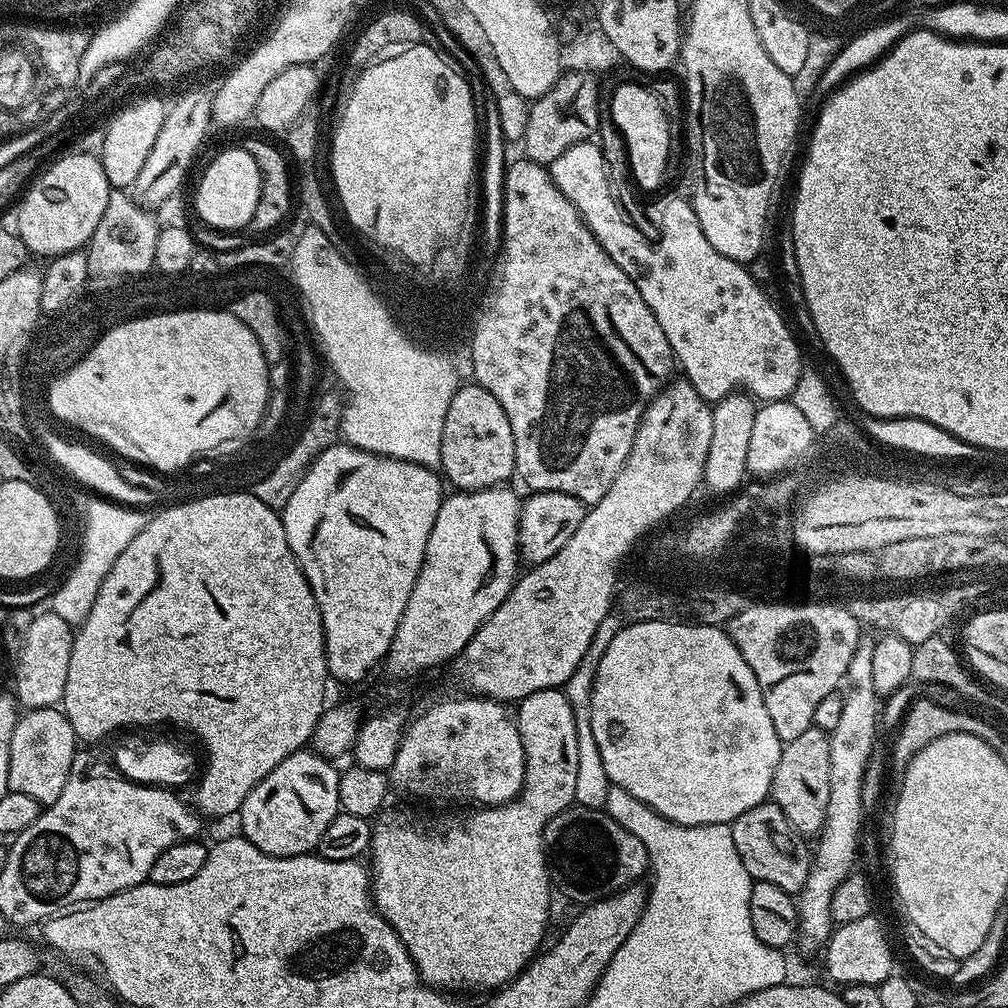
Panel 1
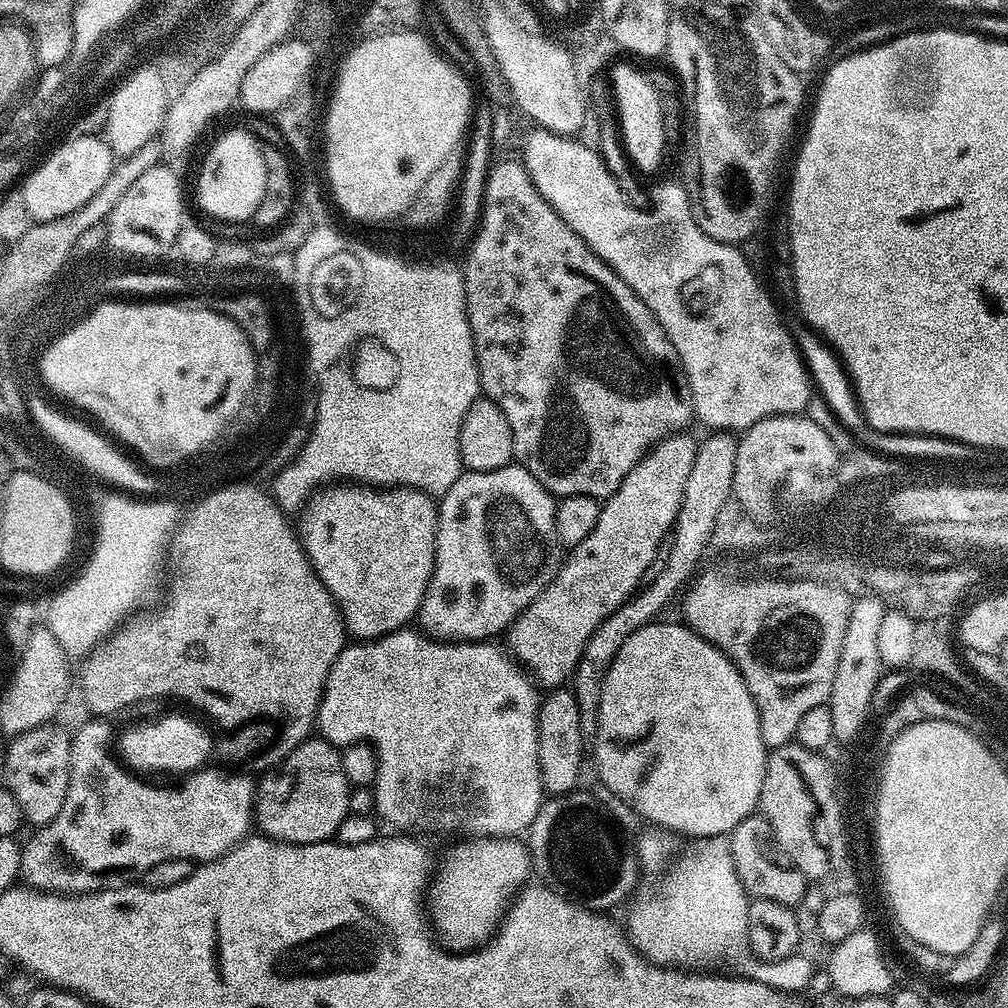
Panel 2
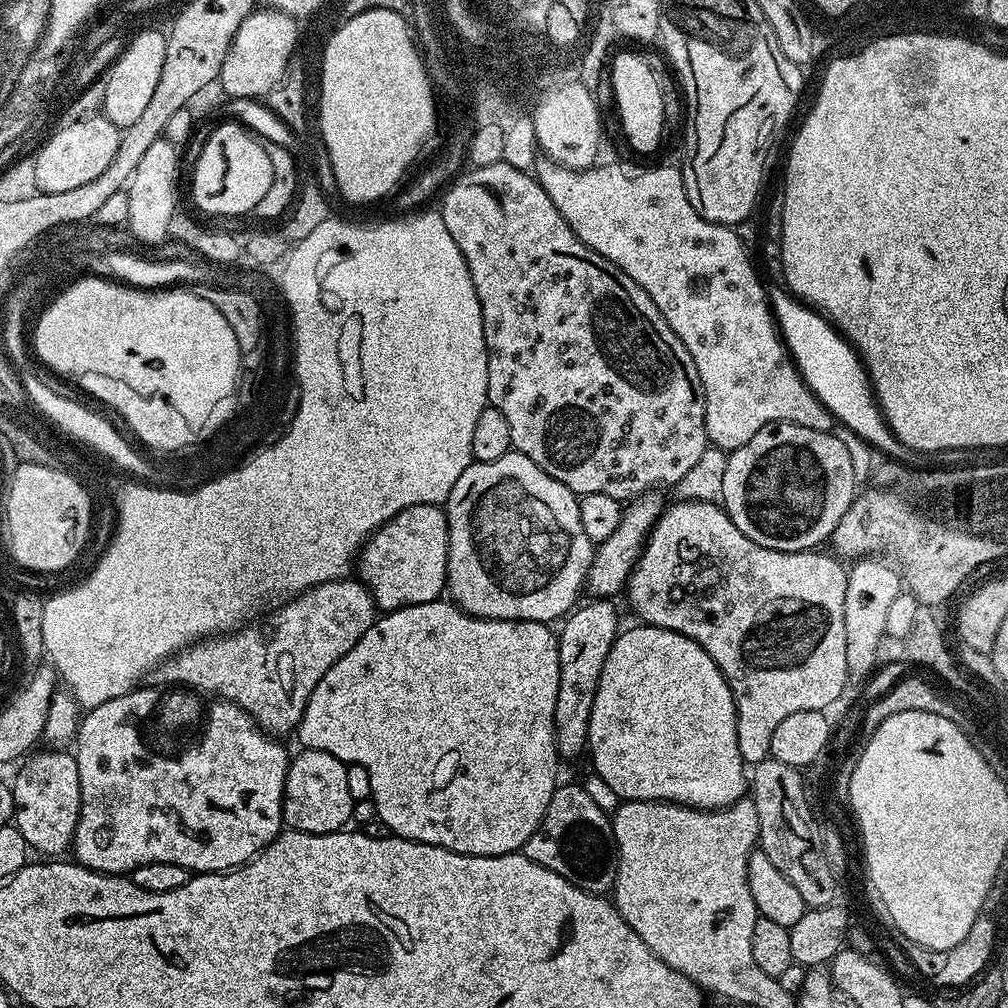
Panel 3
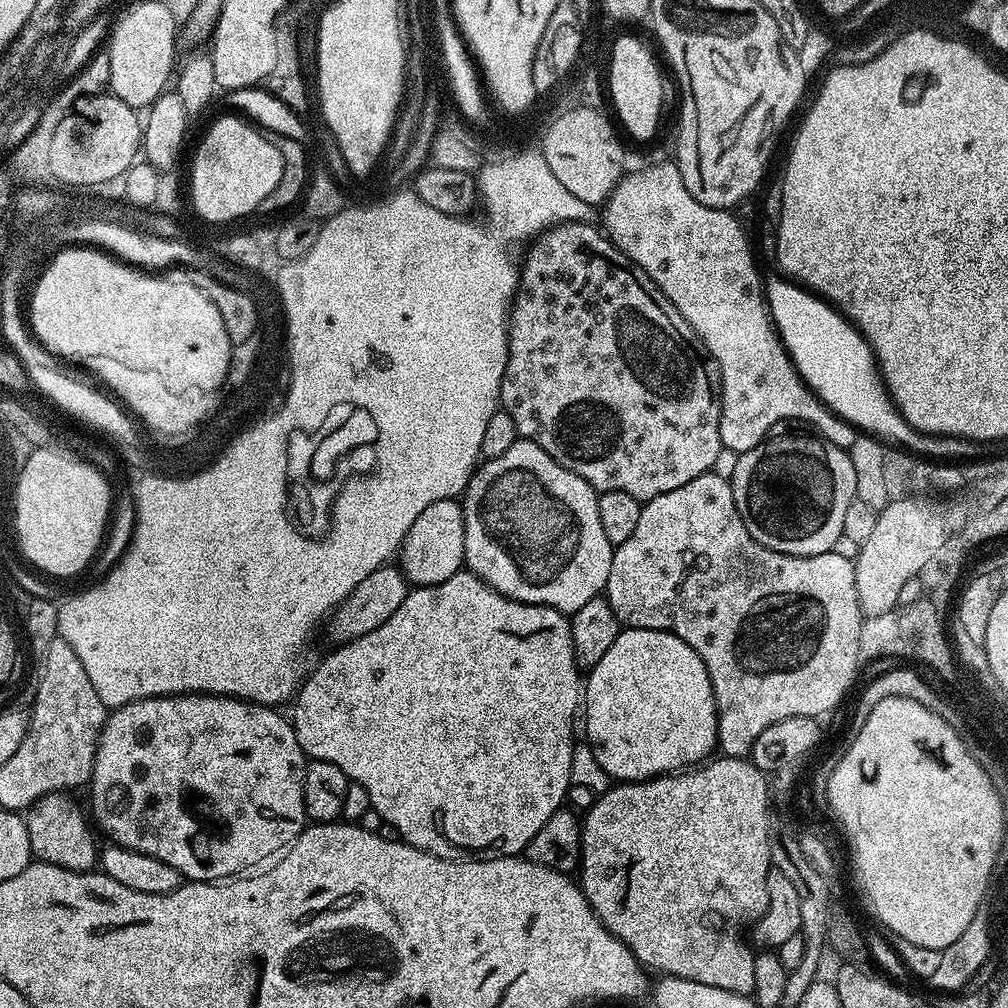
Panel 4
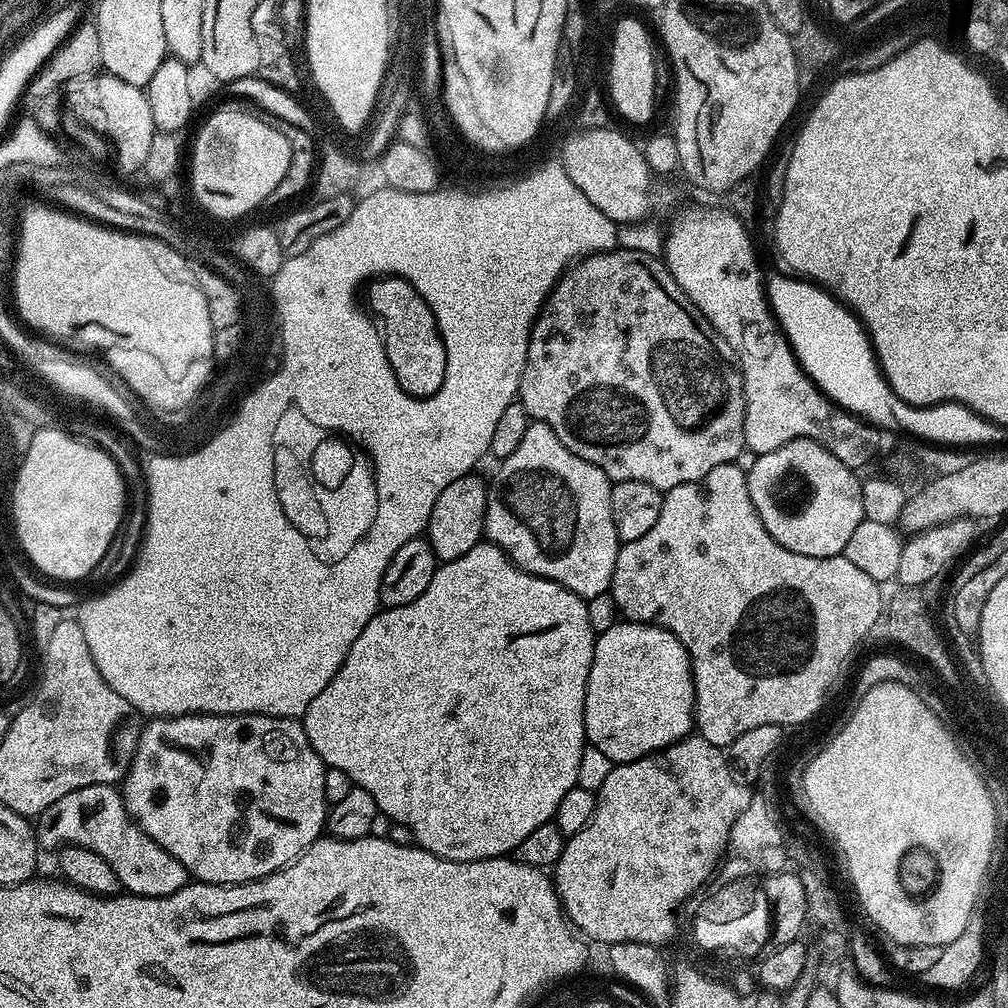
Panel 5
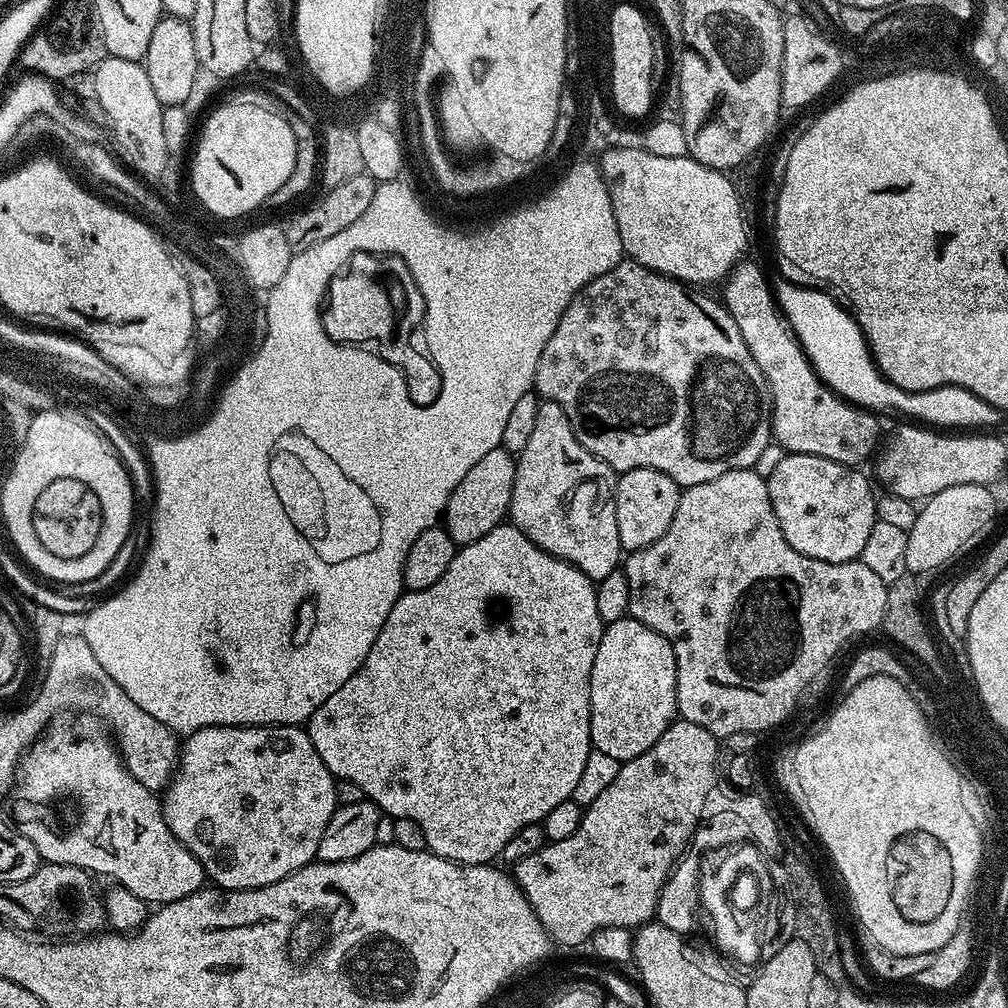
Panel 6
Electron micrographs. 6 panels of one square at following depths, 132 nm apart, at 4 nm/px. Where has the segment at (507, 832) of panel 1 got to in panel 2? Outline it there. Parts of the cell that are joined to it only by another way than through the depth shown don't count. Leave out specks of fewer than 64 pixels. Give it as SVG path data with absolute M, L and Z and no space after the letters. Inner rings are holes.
M567 687L551 689L540 701L538 714L538 762L545 793L563 794L573 791L580 780L580 767L586 761L578 727L578 703ZM481 836L479 838L468 838L463 842L456 842L452 849L444 856L444 861L439 861L438 867L435 869L434 875L428 885L426 893L426 912L430 917L431 927L434 929L435 935L438 937L439 943L447 948L449 952L471 952L474 948L479 948L482 944L487 944L496 934L496 929L500 927L500 922L504 918L504 913L508 911L509 904L512 903L517 892L525 887L526 881L530 876L530 861L528 858L527 847L519 839L511 836Z

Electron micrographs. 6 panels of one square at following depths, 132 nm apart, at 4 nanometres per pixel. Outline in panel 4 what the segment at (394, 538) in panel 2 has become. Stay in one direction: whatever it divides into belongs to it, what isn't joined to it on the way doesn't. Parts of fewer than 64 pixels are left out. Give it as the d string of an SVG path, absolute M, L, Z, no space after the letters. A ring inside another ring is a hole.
M459 499L430 502L426 510L414 518L414 524L400 544L398 567L408 579L409 585L423 586L441 584L450 574L465 567L466 530L464 529L464 510Z

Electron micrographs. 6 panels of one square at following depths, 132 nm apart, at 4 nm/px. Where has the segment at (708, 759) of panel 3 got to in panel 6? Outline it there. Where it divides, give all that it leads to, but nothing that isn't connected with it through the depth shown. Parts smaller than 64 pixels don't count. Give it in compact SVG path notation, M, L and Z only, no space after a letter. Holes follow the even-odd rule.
M625 618L607 625L598 642L598 654L594 654L594 670L590 674L590 734L593 749L610 754L618 761L638 758L650 746L666 734L673 720L677 719L676 711L676 663L674 650L662 634L650 630L642 622Z

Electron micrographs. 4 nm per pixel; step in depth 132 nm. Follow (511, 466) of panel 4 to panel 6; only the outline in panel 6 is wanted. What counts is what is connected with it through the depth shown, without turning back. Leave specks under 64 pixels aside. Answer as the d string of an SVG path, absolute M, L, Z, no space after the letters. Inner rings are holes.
M544 400L537 410L537 421L527 439L526 448L516 456L514 494L508 507L510 522L515 528L522 530L522 534L526 534L530 542L550 555L570 562L575 568L582 570L582 574L599 582L606 578L606 574L617 571L622 560L616 521L617 479L617 473L613 472L610 465L590 454L586 446L576 441L570 418L566 418L566 410L562 410L558 402Z

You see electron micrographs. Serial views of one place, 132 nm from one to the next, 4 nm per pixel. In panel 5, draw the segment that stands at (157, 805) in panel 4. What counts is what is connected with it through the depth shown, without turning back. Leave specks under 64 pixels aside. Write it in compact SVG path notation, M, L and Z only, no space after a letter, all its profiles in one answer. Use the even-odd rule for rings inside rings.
M162 716L152 718L143 725L140 741L128 767L128 774L122 781L124 808L130 818L162 850L166 850L201 884L242 884L261 876L268 876L292 863L315 840L321 837L327 823L328 801L325 794L327 765L310 746L303 723L287 716Z

